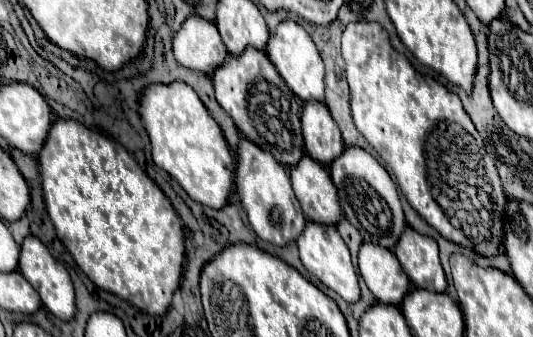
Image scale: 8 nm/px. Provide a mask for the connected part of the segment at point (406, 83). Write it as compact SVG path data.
M349 23L343 31L343 59L345 73L351 89L351 115L357 129L369 145L391 167L401 193L411 207L445 239L465 247L483 247L483 255L495 255L503 245L503 215L507 197L495 169L493 157L487 153L485 143L467 117L459 97L433 77L425 77L413 69L405 55L397 53L391 45L387 29L379 23Z

